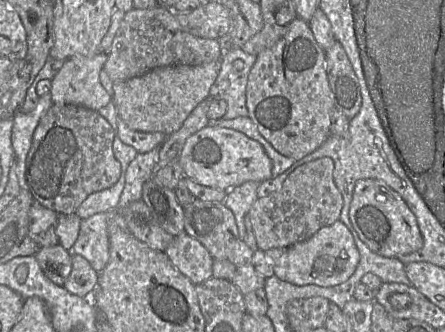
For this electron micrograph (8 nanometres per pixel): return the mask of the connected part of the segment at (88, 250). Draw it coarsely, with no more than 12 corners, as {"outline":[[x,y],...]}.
{"outline":[[117,210],[81,220],[70,255],[97,273],[109,260],[108,216],[127,230]]}

